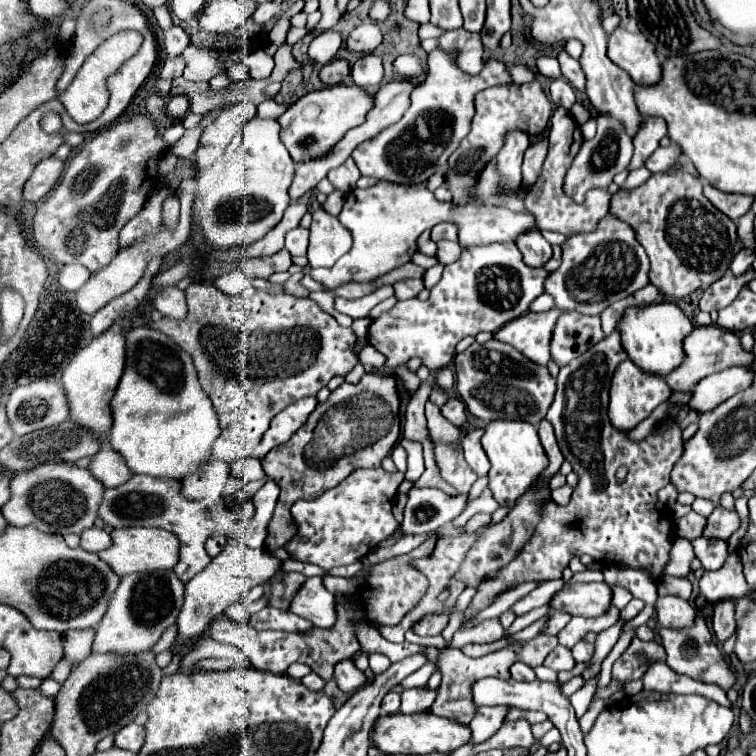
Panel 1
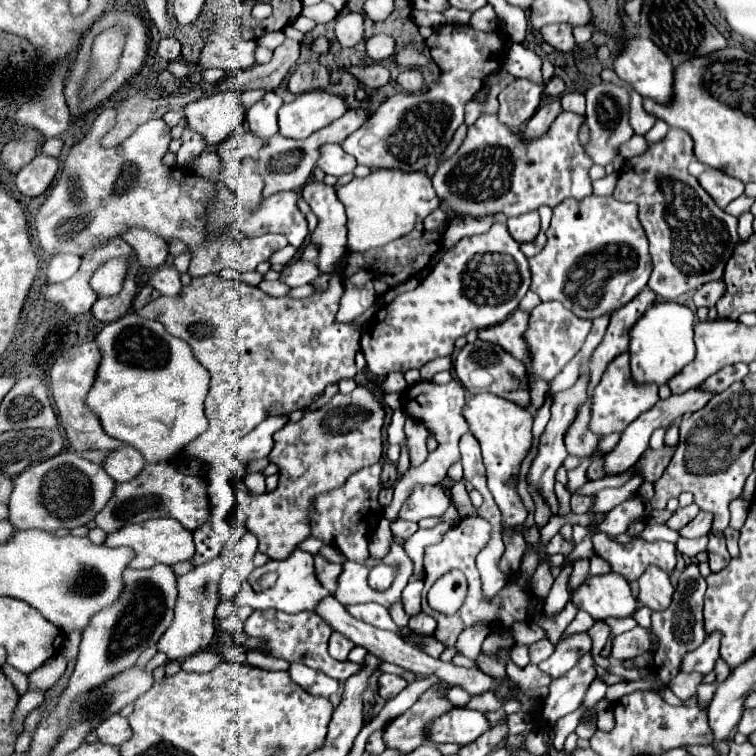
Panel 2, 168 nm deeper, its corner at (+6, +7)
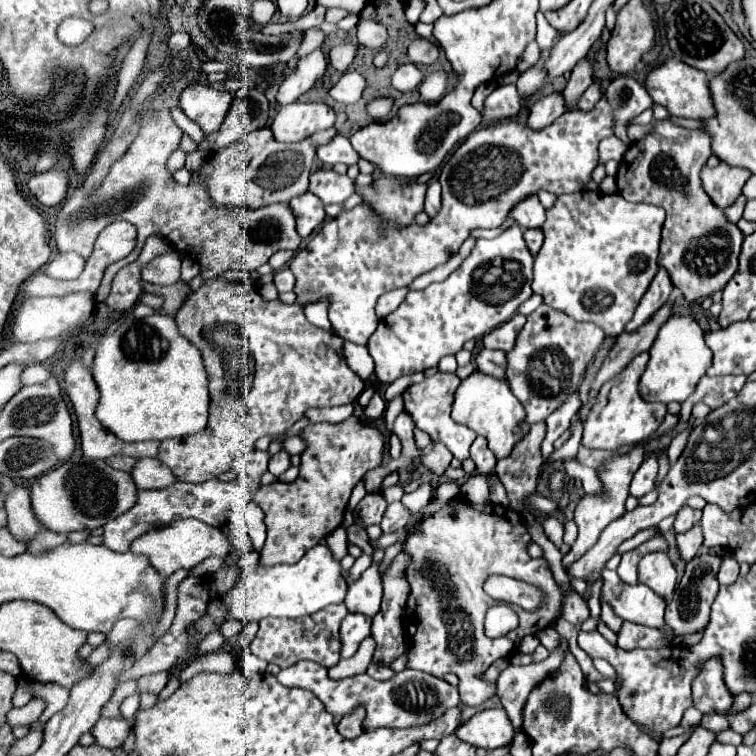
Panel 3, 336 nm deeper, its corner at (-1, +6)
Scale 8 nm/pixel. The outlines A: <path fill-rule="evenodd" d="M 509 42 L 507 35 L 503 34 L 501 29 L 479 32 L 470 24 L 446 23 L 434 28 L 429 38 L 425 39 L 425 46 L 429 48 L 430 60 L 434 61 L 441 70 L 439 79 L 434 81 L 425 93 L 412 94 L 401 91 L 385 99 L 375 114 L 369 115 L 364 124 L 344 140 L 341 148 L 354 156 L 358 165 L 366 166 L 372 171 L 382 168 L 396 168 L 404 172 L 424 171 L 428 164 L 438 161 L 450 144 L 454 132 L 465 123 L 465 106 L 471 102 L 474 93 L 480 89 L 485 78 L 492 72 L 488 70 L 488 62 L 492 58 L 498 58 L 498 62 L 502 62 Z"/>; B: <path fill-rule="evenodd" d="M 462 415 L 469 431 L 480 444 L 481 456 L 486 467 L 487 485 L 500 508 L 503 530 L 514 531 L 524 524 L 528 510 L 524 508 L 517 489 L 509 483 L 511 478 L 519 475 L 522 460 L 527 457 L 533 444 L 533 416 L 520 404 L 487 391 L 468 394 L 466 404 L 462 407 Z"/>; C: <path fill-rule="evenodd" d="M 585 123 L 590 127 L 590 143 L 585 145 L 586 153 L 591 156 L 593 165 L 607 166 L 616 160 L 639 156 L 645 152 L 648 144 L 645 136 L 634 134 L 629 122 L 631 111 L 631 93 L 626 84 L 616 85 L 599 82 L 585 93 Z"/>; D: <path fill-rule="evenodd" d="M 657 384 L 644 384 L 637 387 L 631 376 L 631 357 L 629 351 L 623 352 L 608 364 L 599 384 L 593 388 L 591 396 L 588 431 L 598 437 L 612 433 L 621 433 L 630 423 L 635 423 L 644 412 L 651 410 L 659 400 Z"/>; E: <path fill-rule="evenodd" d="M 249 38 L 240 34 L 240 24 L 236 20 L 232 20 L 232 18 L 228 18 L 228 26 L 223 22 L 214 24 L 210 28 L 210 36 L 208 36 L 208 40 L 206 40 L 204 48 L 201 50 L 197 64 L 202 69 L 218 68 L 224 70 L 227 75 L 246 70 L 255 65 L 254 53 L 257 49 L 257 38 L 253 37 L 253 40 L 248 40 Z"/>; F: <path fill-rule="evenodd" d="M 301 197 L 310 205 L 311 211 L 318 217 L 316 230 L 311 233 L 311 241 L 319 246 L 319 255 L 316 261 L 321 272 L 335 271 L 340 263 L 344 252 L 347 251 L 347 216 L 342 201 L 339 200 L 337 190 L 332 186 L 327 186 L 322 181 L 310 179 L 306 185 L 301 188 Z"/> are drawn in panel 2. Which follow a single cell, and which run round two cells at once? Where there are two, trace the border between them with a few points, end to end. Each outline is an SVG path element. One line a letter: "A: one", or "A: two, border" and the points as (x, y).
A: one
B: one
C: two, border (633, 133), (616, 149), (618, 159)
D: one
E: one
F: one

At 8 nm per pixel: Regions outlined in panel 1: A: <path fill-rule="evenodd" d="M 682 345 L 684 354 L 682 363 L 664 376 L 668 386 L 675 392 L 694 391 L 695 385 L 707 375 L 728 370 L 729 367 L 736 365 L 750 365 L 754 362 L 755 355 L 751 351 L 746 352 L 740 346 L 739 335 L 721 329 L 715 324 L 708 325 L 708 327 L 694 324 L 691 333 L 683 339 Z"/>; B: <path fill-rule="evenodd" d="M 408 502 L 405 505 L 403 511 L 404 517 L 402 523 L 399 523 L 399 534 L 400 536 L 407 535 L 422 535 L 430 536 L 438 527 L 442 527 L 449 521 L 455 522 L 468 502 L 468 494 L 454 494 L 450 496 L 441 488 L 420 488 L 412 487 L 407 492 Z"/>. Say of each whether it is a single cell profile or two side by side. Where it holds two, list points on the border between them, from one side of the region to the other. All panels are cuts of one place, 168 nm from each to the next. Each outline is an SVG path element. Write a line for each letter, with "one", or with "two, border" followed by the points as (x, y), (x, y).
A: one
B: one

